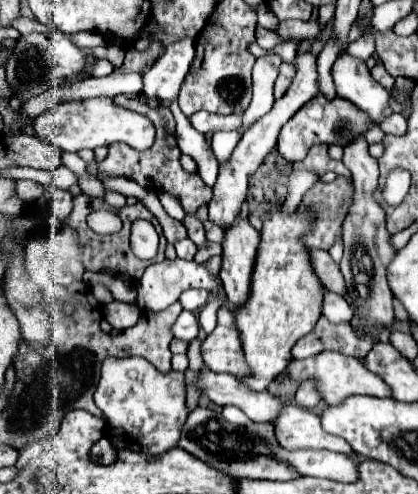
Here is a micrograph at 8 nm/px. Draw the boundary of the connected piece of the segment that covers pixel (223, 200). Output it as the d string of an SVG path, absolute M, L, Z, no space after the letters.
M310 53L298 55L298 57L296 57L296 65L298 65L298 73L296 73L296 77L294 77L290 89L286 91L286 95L284 95L282 99L274 101L272 109L270 109L264 117L260 117L250 129L244 131L244 135L242 135L240 143L236 145L236 149L234 149L232 157L228 159L228 163L226 163L224 167L220 167L218 181L216 181L216 185L214 185L214 197L212 197L212 201L208 203L208 209L210 209L208 217L210 217L210 221L214 221L214 223L220 225L220 227L232 225L232 221L234 221L236 215L240 213L240 207L242 207L242 203L246 201L248 179L250 179L250 175L254 175L254 173L260 169L260 165L264 163L266 155L276 147L276 139L278 139L278 133L280 133L282 125L284 125L304 103L308 103L310 99L314 99L314 97L318 95L318 89L316 89L316 85L314 85L314 73L316 73L316 59L314 59L314 55L310 55Z

